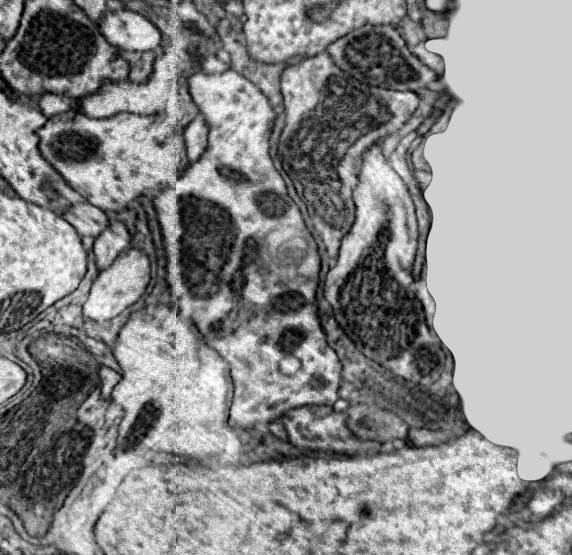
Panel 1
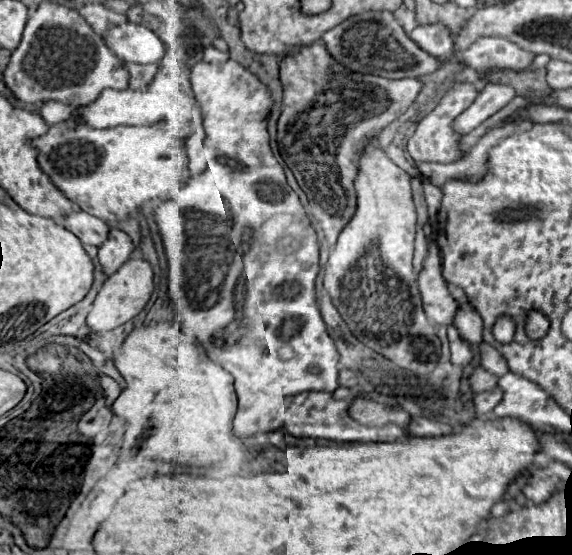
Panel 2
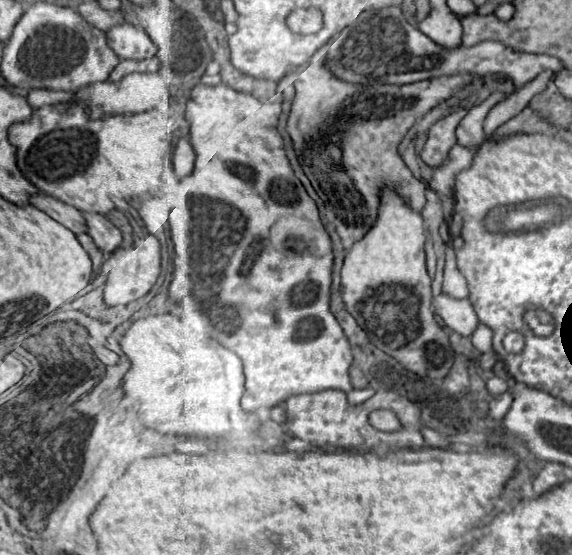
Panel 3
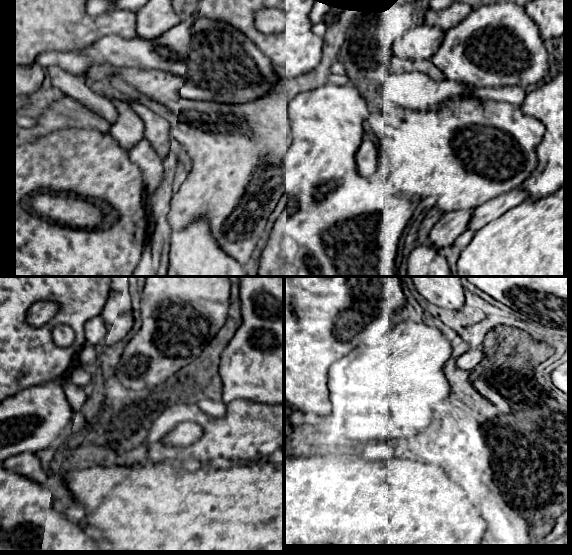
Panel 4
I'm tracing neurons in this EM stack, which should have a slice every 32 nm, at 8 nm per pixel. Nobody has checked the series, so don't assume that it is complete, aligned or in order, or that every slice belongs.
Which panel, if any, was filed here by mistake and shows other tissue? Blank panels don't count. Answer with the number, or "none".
none

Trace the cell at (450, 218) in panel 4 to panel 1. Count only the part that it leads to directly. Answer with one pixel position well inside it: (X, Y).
(116, 239)

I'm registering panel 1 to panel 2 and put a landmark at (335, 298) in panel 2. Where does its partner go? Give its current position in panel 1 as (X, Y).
(337, 310)

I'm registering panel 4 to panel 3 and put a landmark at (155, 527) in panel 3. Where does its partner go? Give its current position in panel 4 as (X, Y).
(417, 534)

